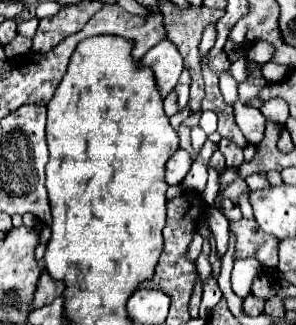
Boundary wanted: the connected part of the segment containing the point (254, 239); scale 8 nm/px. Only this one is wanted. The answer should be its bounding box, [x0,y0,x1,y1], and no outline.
[229,219,279,269]

